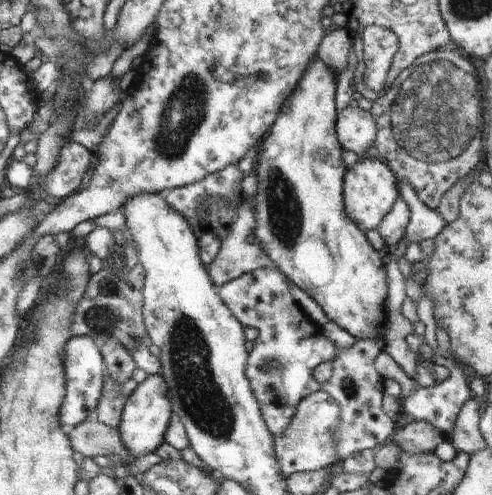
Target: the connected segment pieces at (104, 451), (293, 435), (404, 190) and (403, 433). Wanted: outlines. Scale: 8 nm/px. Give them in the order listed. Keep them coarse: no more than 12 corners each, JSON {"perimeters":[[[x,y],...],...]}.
{"perimeters":[[[93,416],[67,429],[74,452],[84,457],[117,454],[136,460],[118,427]],[[301,399],[273,435],[280,474],[337,469],[340,407]],[[409,184],[398,188],[410,211],[409,244],[436,238],[448,223]],[[429,422],[396,429],[390,442],[408,454],[427,453],[447,439]]]}

